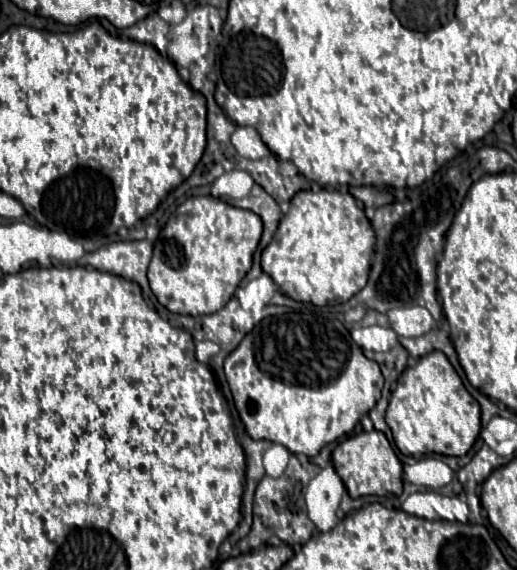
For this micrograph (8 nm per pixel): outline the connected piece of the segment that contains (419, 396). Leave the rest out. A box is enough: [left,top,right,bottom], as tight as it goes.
[387,351,481,455]

